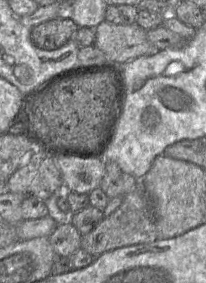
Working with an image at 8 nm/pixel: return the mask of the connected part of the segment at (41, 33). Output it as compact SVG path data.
M57 18L31 28L31 39L40 49L55 50L74 39L78 28L69 18Z

